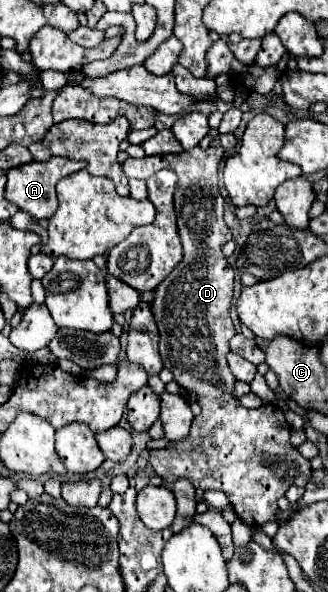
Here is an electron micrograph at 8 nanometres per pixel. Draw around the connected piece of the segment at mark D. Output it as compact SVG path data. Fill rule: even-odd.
M200 145L192 147L190 151L174 153L174 155L156 155L144 159L128 157L122 165L124 173L134 179L148 179L160 169L172 169L178 175L178 185L174 193L174 207L178 215L178 233L182 239L184 259L174 267L174 271L156 287L152 293L152 315L156 319L160 331L160 355L164 367L172 371L174 381L184 387L186 391L198 393L198 403L202 413L194 417L190 435L182 441L170 443L168 449L150 451L150 465L158 477L172 483L178 477L186 477L194 487L208 491L220 489L228 495L236 515L248 525L264 525L268 521L278 521L278 499L284 497L288 487L298 485L304 487L310 481L310 461L300 455L300 451L290 443L290 425L284 419L284 413L278 405L263 404L256 409L242 407L238 397L232 393L236 377L232 375L226 355L230 353L230 339L234 337L236 329L230 319L230 301L232 301L232 287L234 287L234 271L228 265L226 257L222 255L222 245L232 239L230 229L224 223L224 197L220 195L218 187L218 165L224 157L222 147L208 147L202 149Z

